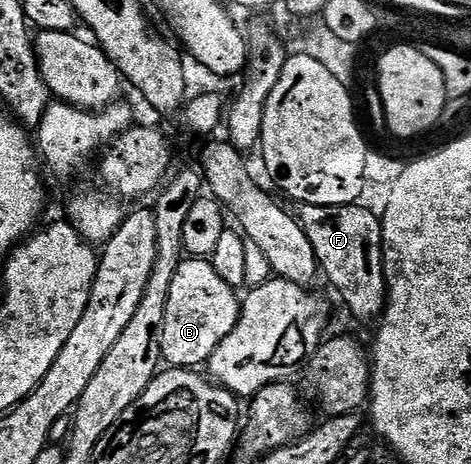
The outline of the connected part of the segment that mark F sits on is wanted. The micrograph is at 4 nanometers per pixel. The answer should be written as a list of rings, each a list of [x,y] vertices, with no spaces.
[[[298,204],[295,209],[317,264],[336,287],[350,313],[359,321],[376,322],[388,303],[382,223],[378,214],[357,204],[315,206]]]

